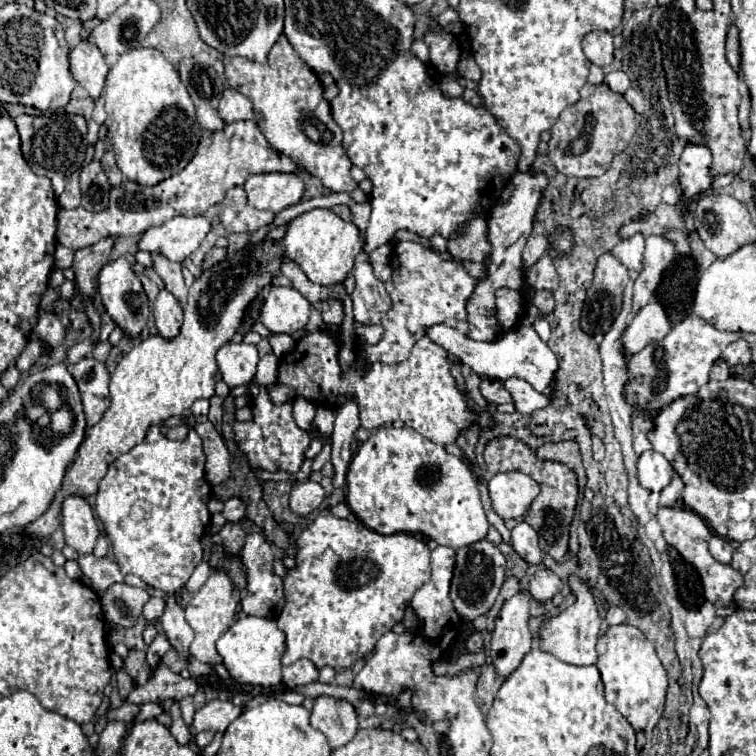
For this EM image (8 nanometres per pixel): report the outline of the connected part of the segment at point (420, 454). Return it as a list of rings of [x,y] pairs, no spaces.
[[[393,426],[377,428],[365,442],[361,442],[359,450],[353,454],[345,480],[347,480],[345,486],[347,506],[367,528],[379,534],[419,532],[425,538],[431,538],[437,544],[455,550],[479,542],[487,536],[489,522],[485,518],[485,510],[473,474],[467,470],[461,458],[449,454],[443,446],[427,440],[413,428],[393,428]]]

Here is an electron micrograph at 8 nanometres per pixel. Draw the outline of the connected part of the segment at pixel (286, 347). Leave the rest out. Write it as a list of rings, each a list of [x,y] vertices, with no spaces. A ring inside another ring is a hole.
[[[275,334],[269,338],[271,340],[271,346],[273,346],[273,354],[277,358],[285,356],[287,352],[291,352],[291,348],[295,346],[295,340],[289,336],[289,334]]]

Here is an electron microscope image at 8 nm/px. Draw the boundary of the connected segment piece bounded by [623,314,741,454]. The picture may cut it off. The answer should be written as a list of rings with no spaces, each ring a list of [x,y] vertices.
[[[689,314],[683,324],[673,326],[673,330],[659,342],[647,344],[639,354],[627,356],[629,382],[623,388],[623,398],[633,406],[631,428],[633,428],[633,448],[637,454],[651,450],[647,434],[653,430],[655,416],[673,400],[695,394],[709,378],[709,370],[727,344],[739,340],[737,332],[721,332],[711,324],[705,324],[695,314]]]

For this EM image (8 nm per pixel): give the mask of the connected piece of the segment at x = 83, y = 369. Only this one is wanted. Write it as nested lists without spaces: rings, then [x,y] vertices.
[[[83,358],[75,364],[73,378],[81,390],[87,428],[91,428],[109,408],[109,372],[103,362],[95,358]]]

